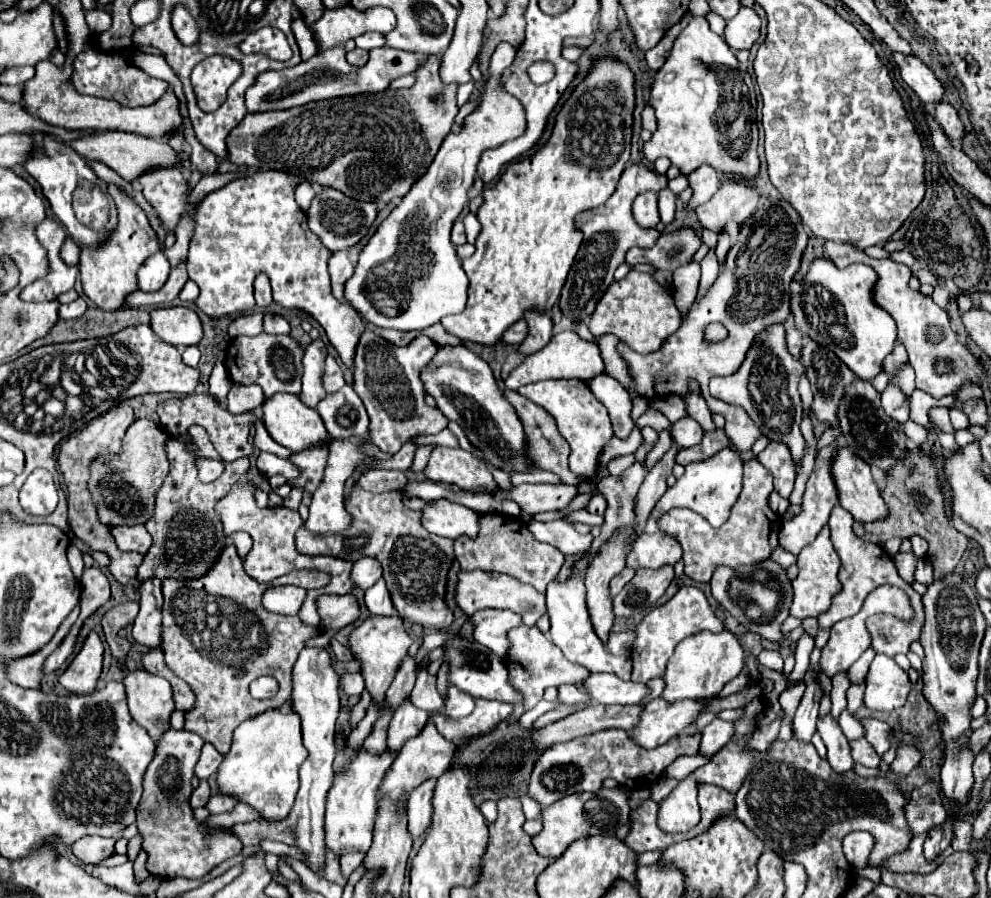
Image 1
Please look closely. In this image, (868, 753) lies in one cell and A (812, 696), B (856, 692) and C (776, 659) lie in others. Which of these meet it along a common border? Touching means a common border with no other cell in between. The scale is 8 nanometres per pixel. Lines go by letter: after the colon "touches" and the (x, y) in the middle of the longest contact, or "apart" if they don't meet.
A: apart
B: apart
C: apart

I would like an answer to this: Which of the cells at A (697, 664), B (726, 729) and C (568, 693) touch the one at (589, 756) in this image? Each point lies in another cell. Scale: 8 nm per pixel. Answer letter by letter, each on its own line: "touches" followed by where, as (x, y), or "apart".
A: apart
B: touches (699, 744)
C: apart

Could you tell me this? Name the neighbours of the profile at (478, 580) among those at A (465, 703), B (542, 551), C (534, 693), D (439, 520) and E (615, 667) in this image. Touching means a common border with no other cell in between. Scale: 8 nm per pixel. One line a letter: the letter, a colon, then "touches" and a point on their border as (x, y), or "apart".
A: apart
B: touches (489, 570)
C: touches (527, 625)
D: apart
E: touches (545, 602)

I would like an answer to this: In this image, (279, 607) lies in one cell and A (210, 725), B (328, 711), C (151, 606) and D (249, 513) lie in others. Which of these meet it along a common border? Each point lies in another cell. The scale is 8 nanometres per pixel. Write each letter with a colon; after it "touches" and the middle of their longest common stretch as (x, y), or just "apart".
A: touches (271, 611)
B: apart
C: apart
D: touches (302, 601)

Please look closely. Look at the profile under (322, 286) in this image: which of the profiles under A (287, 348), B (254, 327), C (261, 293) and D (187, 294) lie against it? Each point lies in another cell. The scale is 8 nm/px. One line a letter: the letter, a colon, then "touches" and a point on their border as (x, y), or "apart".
A: apart
B: touches (248, 310)
C: touches (270, 287)
D: touches (197, 286)

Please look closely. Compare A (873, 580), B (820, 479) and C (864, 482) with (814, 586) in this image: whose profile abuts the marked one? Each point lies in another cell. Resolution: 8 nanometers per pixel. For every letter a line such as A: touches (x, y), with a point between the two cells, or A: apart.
A: touches (837, 573)
B: touches (811, 541)
C: apart

